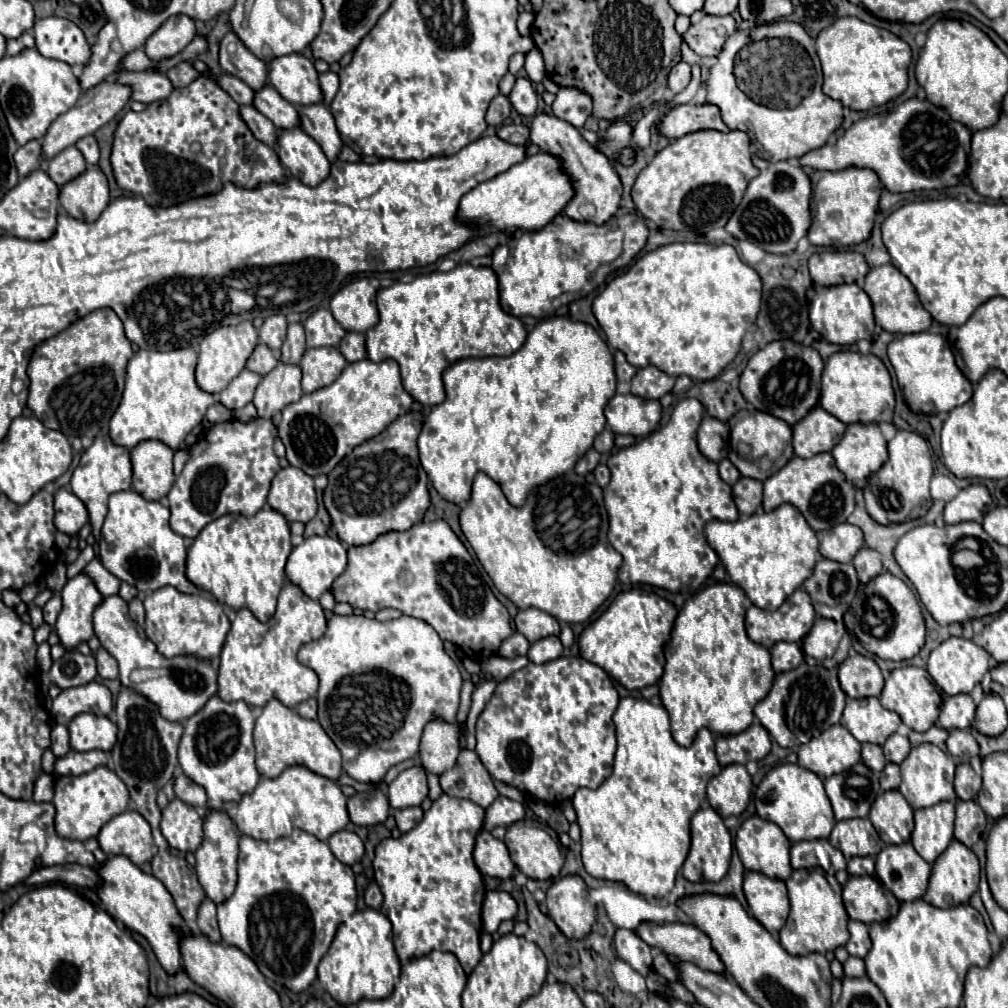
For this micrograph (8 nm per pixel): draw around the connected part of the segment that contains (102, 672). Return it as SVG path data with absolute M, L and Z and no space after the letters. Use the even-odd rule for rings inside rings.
M99 648L95 652L95 660L97 660L97 674L101 678L117 678L119 676L117 660L105 648Z

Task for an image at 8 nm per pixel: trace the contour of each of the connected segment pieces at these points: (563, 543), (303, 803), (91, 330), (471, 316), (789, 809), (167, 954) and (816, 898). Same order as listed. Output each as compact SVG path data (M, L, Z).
M575 470L535 488L529 494L525 506L519 508L507 502L497 482L479 472L473 482L471 500L461 510L459 520L467 542L493 580L495 588L519 610L539 608L559 622L577 624L589 620L613 592L617 570L623 564L623 558L607 540L609 514L603 504L603 490L597 484L587 484L587 480L575 474Z
M291 766L277 778L263 778L253 792L239 800L235 824L241 834L267 842L289 836L293 828L301 828L319 840L327 840L349 824L347 798L337 782L323 778L305 766Z
M111 308L93 310L71 322L63 332L35 346L27 366L27 406L43 424L47 424L47 428L55 428L69 438L95 438L107 428L119 406L131 356L133 348L123 332L119 316Z
M459 264L449 272L431 272L417 276L413 282L395 282L391 288L381 288L377 294L379 324L373 326L367 336L367 354L373 362L393 358L401 366L401 378L405 390L423 406L437 406L445 400L441 374L447 366L463 358L485 358L485 356L509 356L517 352L527 330L517 316L503 312L499 306L499 284L497 274L491 268L475 268L471 264Z
M781 764L773 768L755 790L755 806L757 814L763 820L775 822L791 842L829 838L831 828L835 826L831 802L825 794L823 780L815 772L805 770L797 764Z
M109 856L99 870L99 876L103 878L103 886L97 888L97 894L103 902L103 908L115 920L141 934L149 942L167 974L177 974L181 970L181 938L191 934L191 928L177 912L175 900L169 890L155 876L141 872L127 856Z
M795 870L793 878L787 880L787 892L791 900L791 910L785 925L781 928L779 940L783 948L793 956L805 956L811 952L825 954L839 946L845 946L849 940L847 922L849 916L842 900L842 885L834 877L832 886L825 872L821 870Z

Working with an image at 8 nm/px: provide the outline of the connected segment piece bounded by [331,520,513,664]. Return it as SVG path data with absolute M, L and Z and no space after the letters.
M443 520L419 522L405 532L387 532L371 544L349 546L347 568L335 580L331 592L337 602L349 602L353 608L373 610L373 612L379 612L383 608L395 608L407 616L421 618L437 630L441 640L453 642L471 660L479 664L495 656L501 642L513 634L507 608L489 590L471 554L467 552L463 542L457 538L457 534L449 528L449 524Z

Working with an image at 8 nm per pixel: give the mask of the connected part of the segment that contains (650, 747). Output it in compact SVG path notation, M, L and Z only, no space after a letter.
M621 698L613 714L613 722L617 730L613 774L599 788L579 788L571 798L577 824L581 826L583 864L585 870L595 878L621 882L631 892L647 898L663 898L673 890L675 876L689 853L691 816L705 800L707 782L721 772L721 766L715 758L715 740L713 734L703 728L691 748L681 748L671 736L667 710L643 698Z

